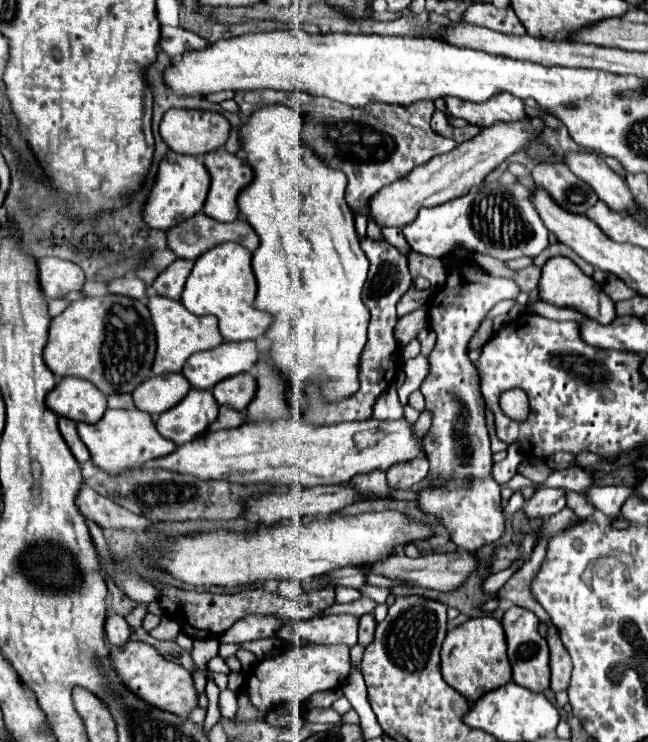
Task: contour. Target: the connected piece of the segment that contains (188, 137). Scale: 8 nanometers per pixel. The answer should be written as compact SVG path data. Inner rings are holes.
M172 108L164 114L160 124L160 136L168 144L170 150L178 154L190 154L190 156L202 156L208 154L228 140L230 124L228 120L218 112L206 112L206 110L186 110L186 108Z

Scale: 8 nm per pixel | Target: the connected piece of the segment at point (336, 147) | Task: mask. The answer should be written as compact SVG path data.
M276 90L236 92L234 100L240 106L240 116L244 120L266 104L284 104L294 108L302 120L304 142L308 148L312 148L330 168L346 174L346 204L352 214L368 216L366 206L380 188L400 180L400 176L410 174L418 164L428 162L438 154L446 154L456 146L454 140L444 138L430 128L430 116L434 114L434 104L430 100L420 100L408 106L368 104L366 108L350 108L324 96Z

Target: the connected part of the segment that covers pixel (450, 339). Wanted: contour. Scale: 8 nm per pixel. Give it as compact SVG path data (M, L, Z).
M462 264L452 266L448 272L448 280L440 292L434 294L432 306L428 306L430 316L430 328L438 334L436 348L430 354L430 374L422 382L420 392L426 398L426 408L432 410L434 420L426 434L426 452L430 462L430 476L450 478L452 482L446 488L436 490L422 490L420 492L420 508L426 514L434 514L442 520L442 524L448 528L452 542L462 550L478 550L486 544L494 544L504 534L504 514L500 506L500 484L490 478L492 470L492 452L490 452L490 436L486 430L484 420L484 398L480 394L480 378L476 372L476 366L468 358L468 340L476 332L476 328L482 324L484 316L494 308L494 304L502 300L514 300L520 290L510 278L494 278L488 272L476 270L474 266Z

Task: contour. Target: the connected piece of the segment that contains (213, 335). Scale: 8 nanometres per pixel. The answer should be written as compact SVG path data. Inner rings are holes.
M158 294L150 296L148 302L150 314L152 314L152 324L156 330L156 340L158 340L158 350L152 366L152 374L168 374L168 372L182 372L184 362L200 352L200 350L212 350L224 342L224 338L218 332L218 320L216 316L196 316L184 308L182 302L170 300Z

